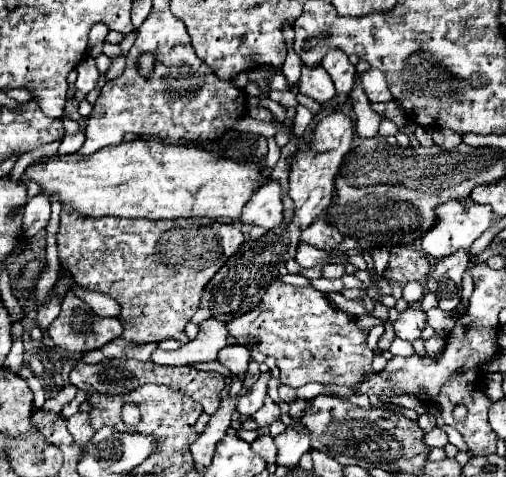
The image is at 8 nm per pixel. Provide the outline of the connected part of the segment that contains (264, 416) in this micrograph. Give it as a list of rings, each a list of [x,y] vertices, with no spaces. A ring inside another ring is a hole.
[[[271,397],[265,399],[265,405],[253,415],[253,421],[259,425],[259,429],[269,427],[273,421],[279,419],[279,405],[271,401]]]

